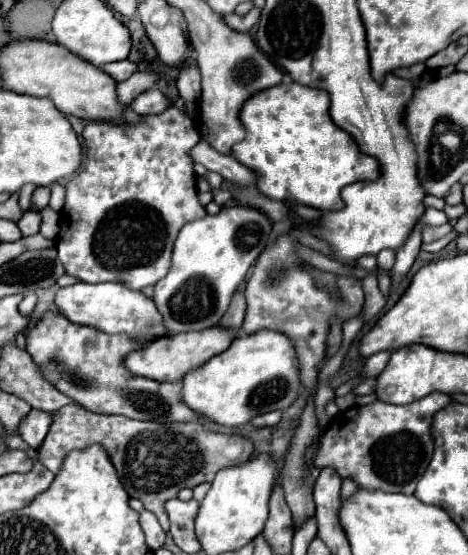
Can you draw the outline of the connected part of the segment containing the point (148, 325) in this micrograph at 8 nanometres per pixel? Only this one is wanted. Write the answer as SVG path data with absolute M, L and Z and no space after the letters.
M77 283L71 287L63 287L55 295L55 305L61 309L61 313L77 325L95 327L103 333L115 335L125 333L133 341L153 341L159 337L167 337L169 331L163 325L163 317L155 305L153 299L145 297L141 291L129 291L121 283Z

